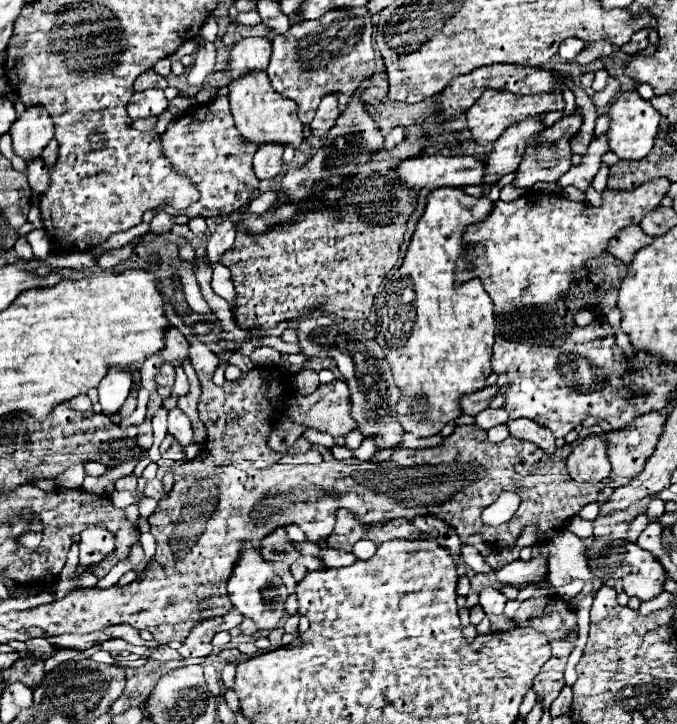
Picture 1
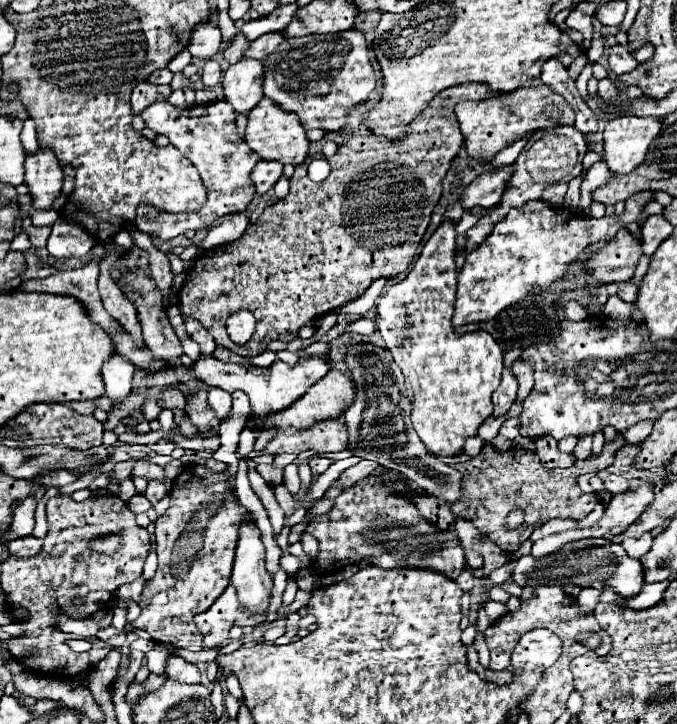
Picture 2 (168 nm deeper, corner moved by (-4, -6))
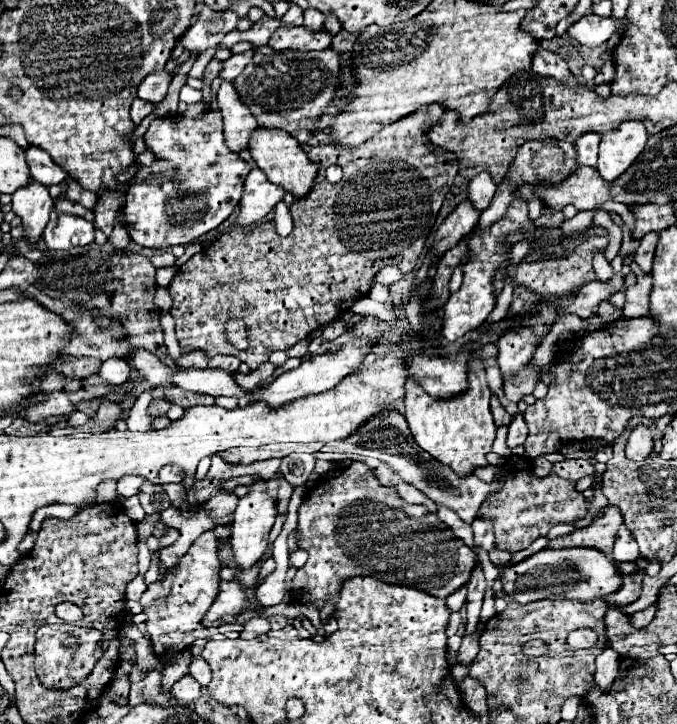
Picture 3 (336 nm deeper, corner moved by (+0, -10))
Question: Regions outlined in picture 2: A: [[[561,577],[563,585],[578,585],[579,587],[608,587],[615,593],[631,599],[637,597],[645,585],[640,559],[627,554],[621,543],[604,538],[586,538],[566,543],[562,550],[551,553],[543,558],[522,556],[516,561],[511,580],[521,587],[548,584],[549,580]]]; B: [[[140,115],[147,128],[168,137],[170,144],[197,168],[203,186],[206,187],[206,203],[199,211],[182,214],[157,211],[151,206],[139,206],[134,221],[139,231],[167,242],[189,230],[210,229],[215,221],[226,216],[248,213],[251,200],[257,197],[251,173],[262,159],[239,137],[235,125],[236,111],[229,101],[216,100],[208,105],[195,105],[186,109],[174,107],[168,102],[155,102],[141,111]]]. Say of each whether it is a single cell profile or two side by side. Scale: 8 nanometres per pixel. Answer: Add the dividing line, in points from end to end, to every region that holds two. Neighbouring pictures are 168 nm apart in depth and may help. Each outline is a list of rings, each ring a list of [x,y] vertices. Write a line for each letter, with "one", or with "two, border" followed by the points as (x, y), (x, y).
A: one
B: one

